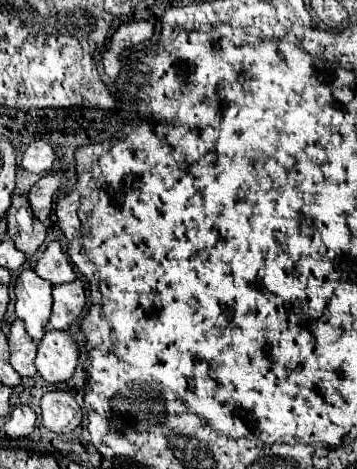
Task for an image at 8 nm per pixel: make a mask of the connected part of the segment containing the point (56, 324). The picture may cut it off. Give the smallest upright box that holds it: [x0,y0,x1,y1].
[46,280,86,330]

